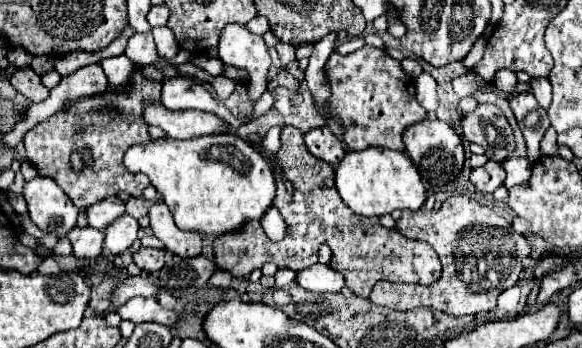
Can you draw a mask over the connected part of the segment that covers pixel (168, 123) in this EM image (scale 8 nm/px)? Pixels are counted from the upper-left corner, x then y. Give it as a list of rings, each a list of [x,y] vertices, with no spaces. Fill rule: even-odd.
[[[145,103],[145,121],[161,127],[173,139],[195,139],[227,133],[227,123],[205,111],[169,111],[161,103]]]

